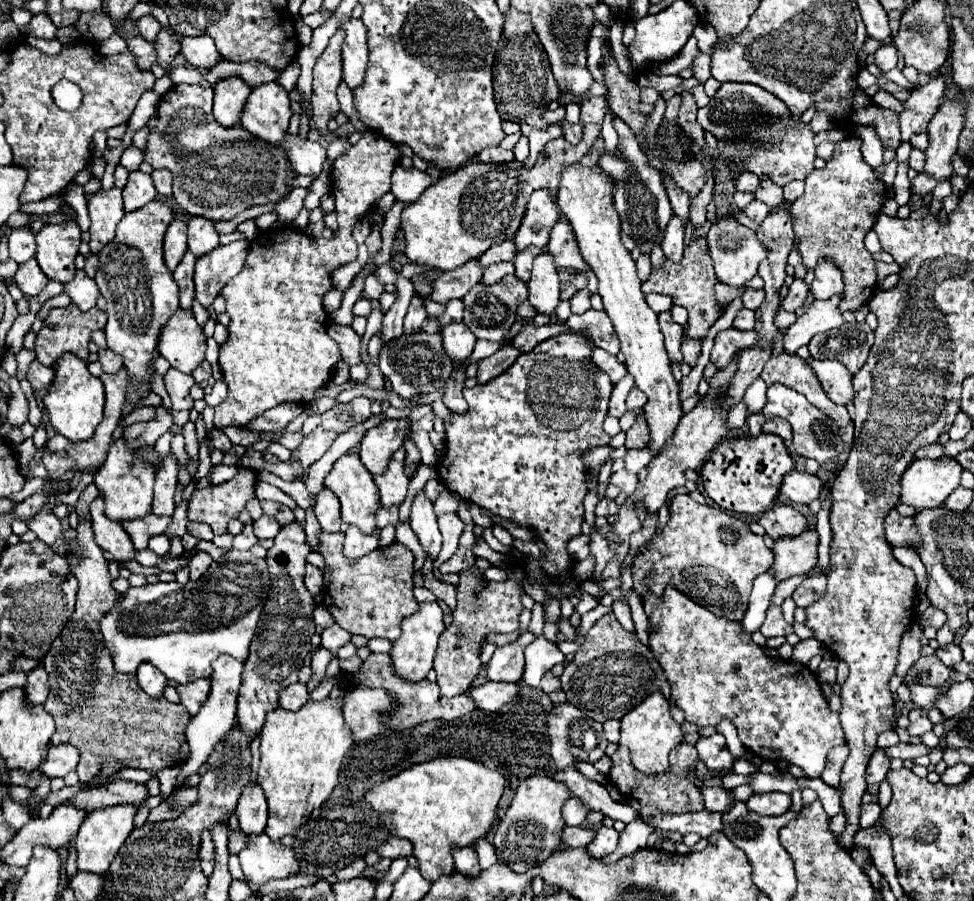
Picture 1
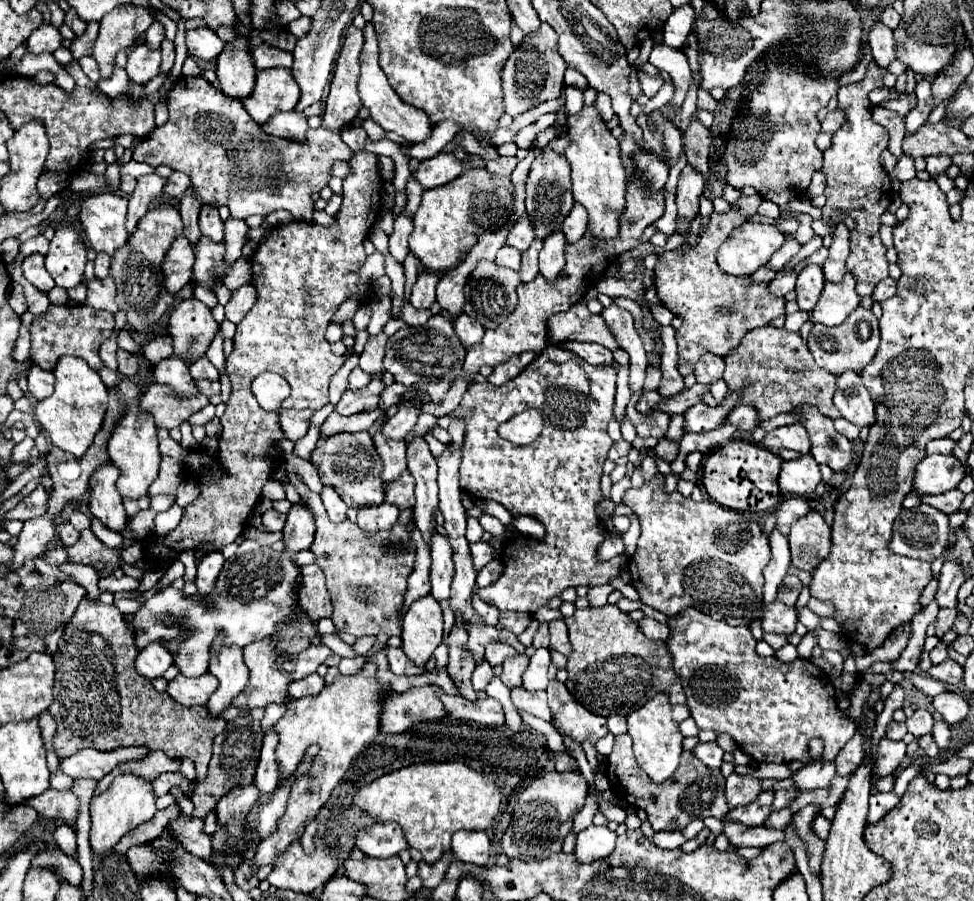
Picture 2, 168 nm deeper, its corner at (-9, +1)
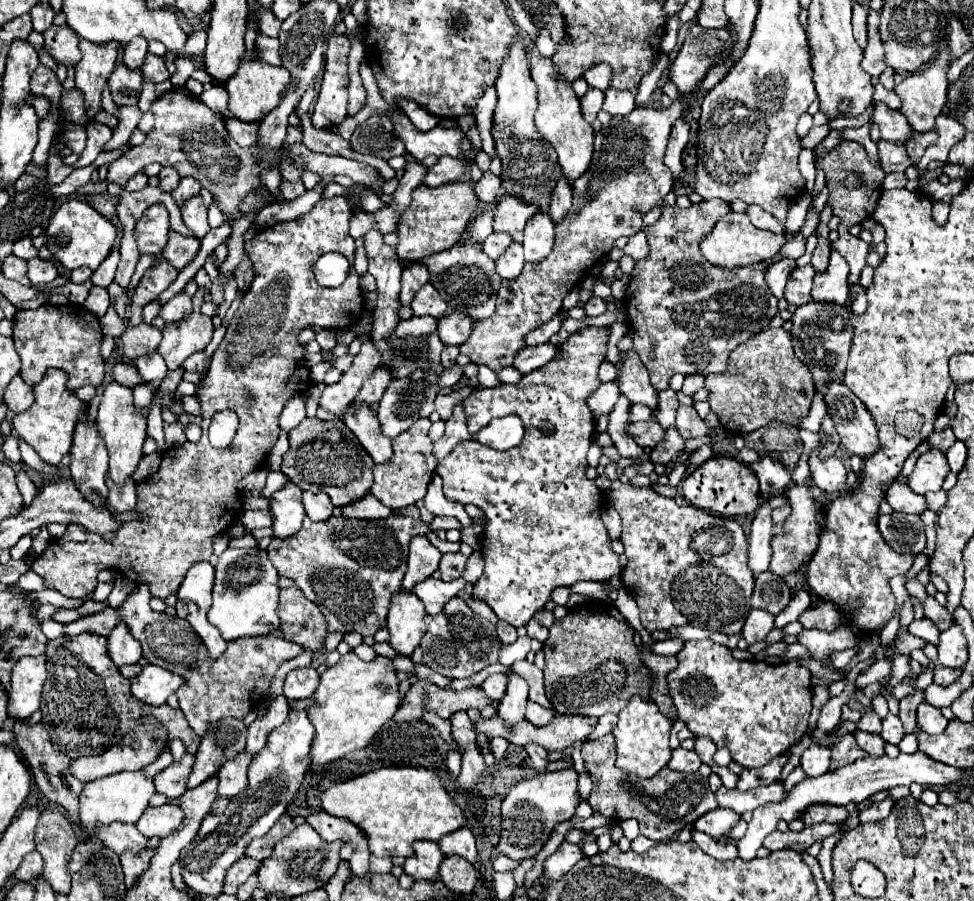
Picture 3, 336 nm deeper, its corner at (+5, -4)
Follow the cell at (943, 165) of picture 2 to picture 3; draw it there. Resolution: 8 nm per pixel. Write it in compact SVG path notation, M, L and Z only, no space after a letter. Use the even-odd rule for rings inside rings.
M922 134L922 136L916 136L916 138L906 140L904 146L906 146L906 150L908 150L908 156L910 156L912 164L918 164L918 160L920 160L922 154L924 154L924 150L926 150L932 142L936 142L936 140L938 140L936 134Z

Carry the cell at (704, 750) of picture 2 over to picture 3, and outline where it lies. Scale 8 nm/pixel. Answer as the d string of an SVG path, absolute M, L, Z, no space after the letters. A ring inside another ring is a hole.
M676 748L672 750L672 758L668 762L668 766L672 770L680 770L680 772L696 772L700 768L700 758L694 750L684 750L684 748Z

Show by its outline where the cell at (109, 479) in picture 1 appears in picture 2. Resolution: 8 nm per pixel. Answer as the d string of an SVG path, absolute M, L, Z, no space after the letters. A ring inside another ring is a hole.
M124 379L118 385L118 391L120 391L122 401L124 401L124 417L108 441L108 453L110 453L110 461L120 469L120 477L116 483L118 493L124 499L140 499L140 497L148 495L148 487L158 477L160 451L158 451L156 427L154 427L150 415L146 415L140 409L140 389L136 383Z

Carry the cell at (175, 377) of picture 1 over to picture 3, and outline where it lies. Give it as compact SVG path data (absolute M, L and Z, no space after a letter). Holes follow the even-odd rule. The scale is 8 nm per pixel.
M150 352L146 356L140 356L140 358L134 358L132 364L136 364L140 376L148 382L152 380L162 380L168 372L166 364L164 364L164 358L158 354L158 352Z

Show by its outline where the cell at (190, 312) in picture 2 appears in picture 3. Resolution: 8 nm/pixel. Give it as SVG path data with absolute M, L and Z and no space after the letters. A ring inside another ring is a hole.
M176 294L166 306L162 306L160 310L160 318L164 322L178 322L182 320L184 316L190 316L192 314L192 302L190 302L190 296L188 294Z

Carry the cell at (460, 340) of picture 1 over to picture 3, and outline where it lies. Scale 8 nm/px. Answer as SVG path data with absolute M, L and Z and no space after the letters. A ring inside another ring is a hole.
M452 312L438 320L438 336L448 346L462 346L472 334L472 318L464 312Z

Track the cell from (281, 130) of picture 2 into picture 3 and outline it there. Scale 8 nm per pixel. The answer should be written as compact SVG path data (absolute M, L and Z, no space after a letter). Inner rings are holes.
M236 118L226 122L226 132L228 136L242 148L254 146L258 138L258 122L240 122Z

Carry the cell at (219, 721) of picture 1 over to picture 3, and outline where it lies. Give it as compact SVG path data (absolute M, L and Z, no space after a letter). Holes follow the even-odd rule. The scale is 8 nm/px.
M194 564L178 590L176 616L188 620L206 644L210 656L218 658L226 648L226 640L206 618L206 610L212 604L212 584L214 574L204 570L202 564Z

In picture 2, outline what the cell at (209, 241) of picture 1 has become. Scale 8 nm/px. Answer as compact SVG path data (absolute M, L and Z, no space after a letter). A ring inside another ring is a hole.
M202 207L198 223L200 223L202 235L210 237L214 243L224 241L224 221L220 219L216 207Z

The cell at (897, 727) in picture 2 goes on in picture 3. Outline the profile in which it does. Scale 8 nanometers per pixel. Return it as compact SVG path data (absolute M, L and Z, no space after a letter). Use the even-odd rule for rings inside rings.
M864 712L862 718L856 722L858 730L866 730L866 732L880 732L880 718L876 712Z

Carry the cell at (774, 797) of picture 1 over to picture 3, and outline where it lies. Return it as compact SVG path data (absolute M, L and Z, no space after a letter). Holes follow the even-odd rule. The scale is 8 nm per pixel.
M716 808L716 810L700 816L694 822L694 828L712 838L722 838L738 820L740 820L740 816L736 812L726 810L726 808Z

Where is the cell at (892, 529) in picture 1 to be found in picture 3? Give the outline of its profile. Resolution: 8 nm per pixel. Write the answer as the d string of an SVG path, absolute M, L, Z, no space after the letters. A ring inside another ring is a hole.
M892 512L890 516L878 516L878 530L882 532L884 540L892 546L892 550L900 554L918 556L926 548L924 524L920 516Z

